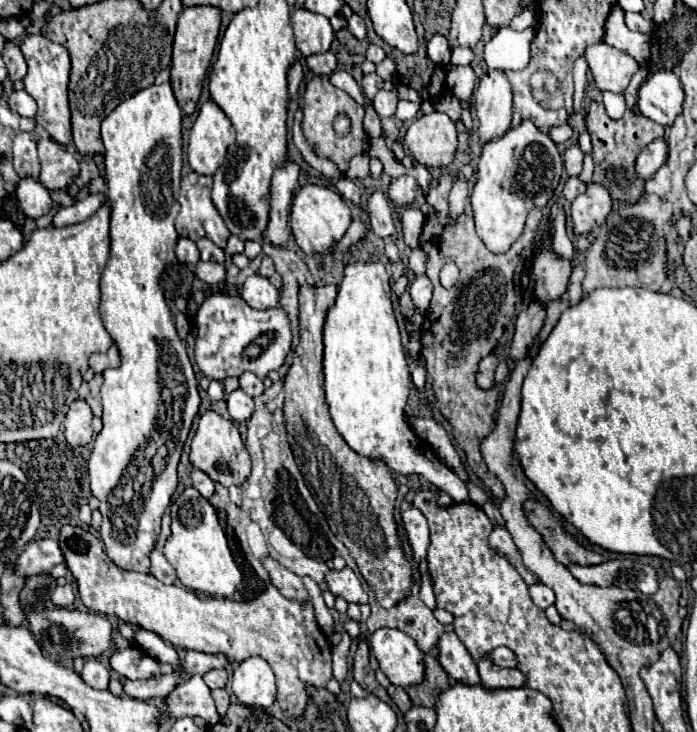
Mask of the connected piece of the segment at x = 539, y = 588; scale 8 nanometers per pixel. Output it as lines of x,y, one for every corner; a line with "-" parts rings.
535,583
535,585
531,585
529,591
531,591
531,599
533,599
533,603
535,603
537,607
541,607
541,609
547,609
549,605
555,603
555,593
553,593
547,585
543,585
543,583

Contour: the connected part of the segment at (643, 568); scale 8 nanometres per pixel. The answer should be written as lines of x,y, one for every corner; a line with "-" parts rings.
613,559
591,567
571,565
569,571
573,577
577,577
581,583
609,587
619,585
623,589
639,589
641,593
655,593
659,589
657,571
651,565
639,563
635,559

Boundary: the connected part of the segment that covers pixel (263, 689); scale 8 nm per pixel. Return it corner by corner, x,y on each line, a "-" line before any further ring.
249,657
235,665
231,689
239,703
271,707
275,703
275,675
261,657

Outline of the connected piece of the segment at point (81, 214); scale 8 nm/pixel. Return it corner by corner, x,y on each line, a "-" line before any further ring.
102,193
89,194
84,200
72,206
61,207
53,218
54,227
77,224
93,215
104,202

